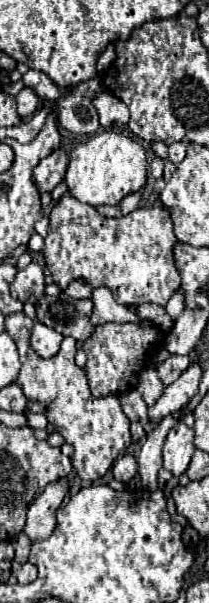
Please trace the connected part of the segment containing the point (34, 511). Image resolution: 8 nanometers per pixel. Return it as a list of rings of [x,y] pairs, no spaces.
[[[61,477],[59,481],[47,485],[43,493],[33,501],[33,505],[27,511],[27,525],[23,529],[31,541],[47,539],[53,533],[55,511],[63,503],[69,489],[71,489],[71,481],[67,477]]]

